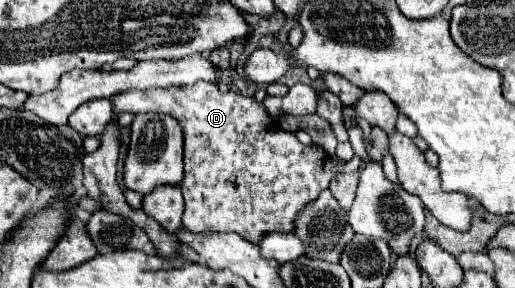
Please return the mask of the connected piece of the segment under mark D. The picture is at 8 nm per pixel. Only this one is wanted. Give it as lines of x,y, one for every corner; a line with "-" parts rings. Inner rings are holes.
196,81
190,87
168,87
148,91
124,91
110,99
116,113
168,113
174,115
184,127
184,179
180,183
184,195
184,227
192,233
226,233
234,231
250,243
260,241
264,233
280,231
288,233
294,227
296,213
304,203
316,199
324,191
330,179
336,175
336,167
328,159
326,151
318,145
302,145
294,133
282,131
272,121
262,103
252,95
238,91
220,93
216,83

